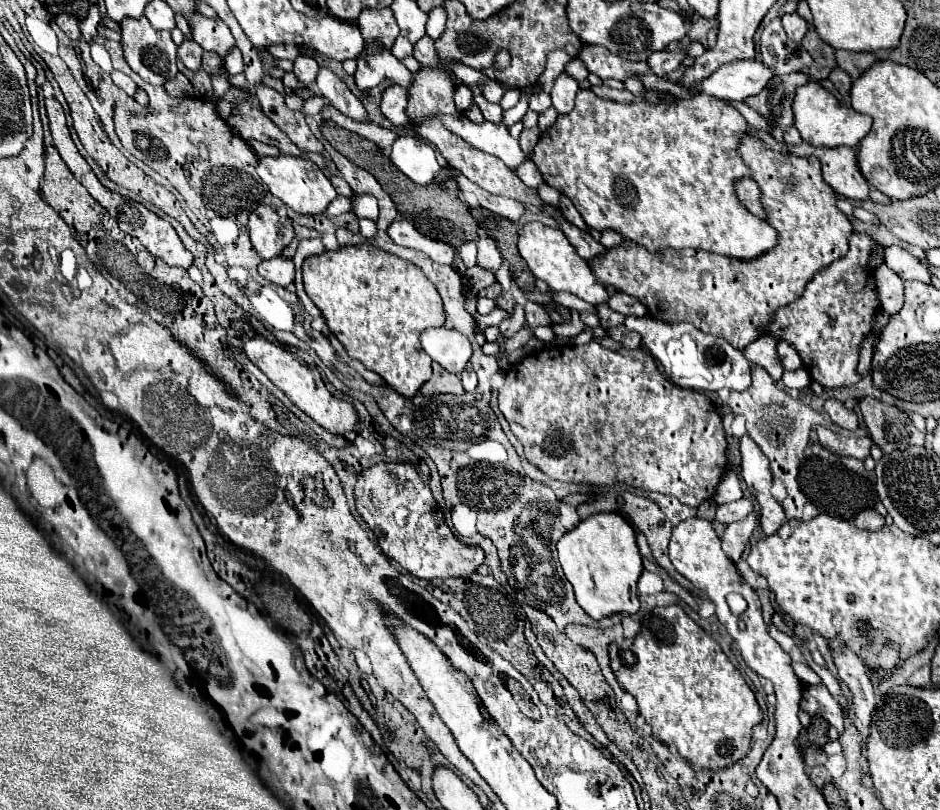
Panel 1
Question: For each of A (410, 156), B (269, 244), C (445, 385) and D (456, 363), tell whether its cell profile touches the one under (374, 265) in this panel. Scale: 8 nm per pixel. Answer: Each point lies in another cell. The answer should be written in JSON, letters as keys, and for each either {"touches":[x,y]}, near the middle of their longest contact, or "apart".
{"A":"apart","B":"apart","C":{"touches":[429,378]},"D":{"touches":[420,343]}}

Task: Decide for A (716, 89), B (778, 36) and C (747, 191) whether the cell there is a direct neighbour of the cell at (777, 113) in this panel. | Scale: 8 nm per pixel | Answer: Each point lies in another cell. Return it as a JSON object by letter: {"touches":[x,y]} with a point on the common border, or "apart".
{"A":{"touches":[761,90]},"B":{"touches":[788,73]},"C":"apart"}

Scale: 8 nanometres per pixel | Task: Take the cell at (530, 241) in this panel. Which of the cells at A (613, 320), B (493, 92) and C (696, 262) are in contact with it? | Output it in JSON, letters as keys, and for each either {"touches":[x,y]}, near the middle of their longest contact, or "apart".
{"A":{"touches":[598,305]},"B":"apart","C":{"touches":[596,275]}}

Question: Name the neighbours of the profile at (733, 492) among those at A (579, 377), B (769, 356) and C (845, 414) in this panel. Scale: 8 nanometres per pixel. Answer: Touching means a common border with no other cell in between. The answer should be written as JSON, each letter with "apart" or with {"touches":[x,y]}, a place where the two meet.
{"A":{"touches":[719,482]},"B":"apart","C":"apart"}

